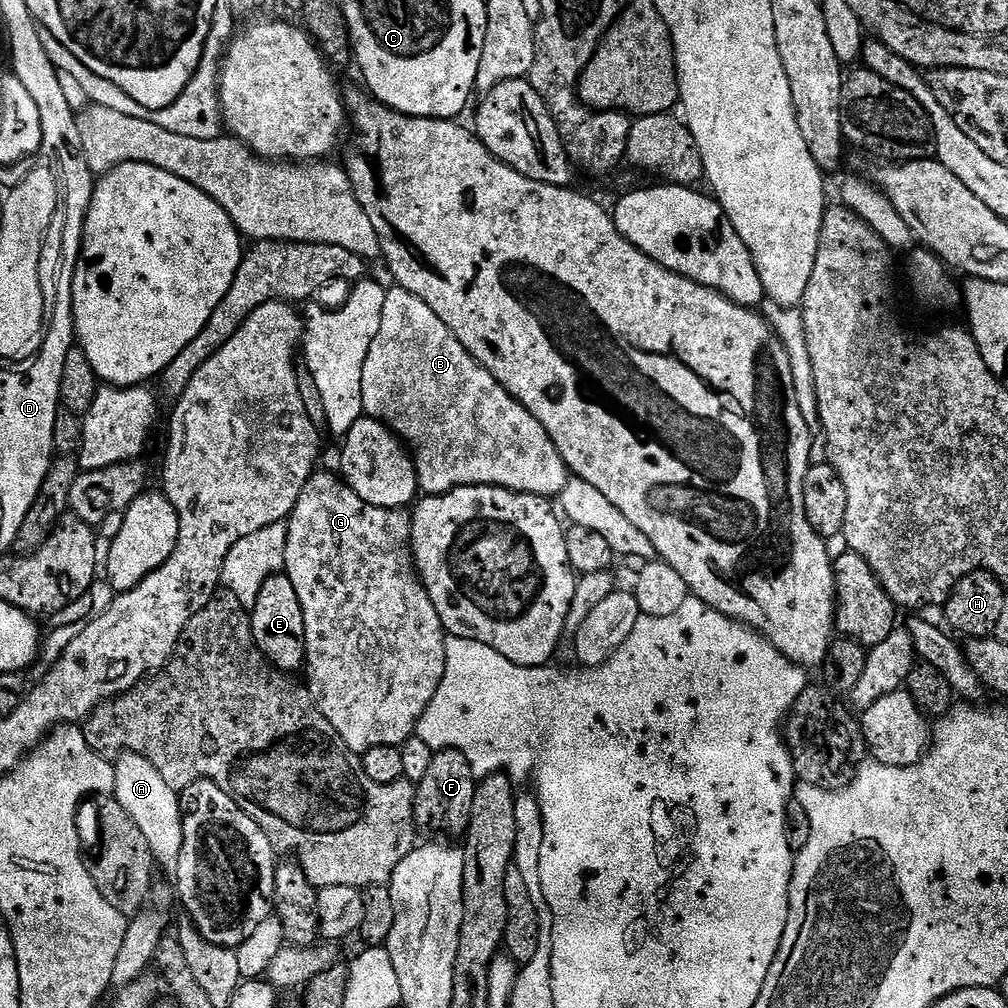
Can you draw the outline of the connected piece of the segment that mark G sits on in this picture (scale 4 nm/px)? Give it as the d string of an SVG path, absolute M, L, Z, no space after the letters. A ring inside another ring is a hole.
M317 470L308 478L308 485L296 503L296 509L287 521L288 542L286 544L286 558L284 559L284 572L290 578L294 590L298 594L298 602L302 602L302 614L306 622L306 646L308 659L306 673L308 672L307 687L310 689L316 707L338 730L342 742L351 752L363 754L371 748L394 748L400 746L413 735L420 717L428 711L434 694L444 677L446 666L446 646L444 641L446 633L442 622L438 618L438 610L434 610L434 602L430 602L430 594L424 589L424 581L416 571L416 561L412 559L412 518L403 508L384 509L368 505L344 482L335 472Z

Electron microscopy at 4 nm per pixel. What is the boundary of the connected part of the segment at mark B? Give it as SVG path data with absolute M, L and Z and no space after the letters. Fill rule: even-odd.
M399 286L388 288L386 306L382 308L382 330L378 332L378 338L374 338L374 342L370 346L370 354L366 356L366 366L362 368L362 402L365 417L383 423L410 449L416 463L421 493L429 496L442 496L446 492L452 492L456 488L465 488L471 484L492 484L495 488L508 488L512 492L529 492L532 496L556 498L568 485L570 479L568 468L558 454L550 434L546 434L542 422L538 422L538 418L534 418L534 414L530 414L530 410L526 410L526 406L519 404L497 382L494 374L490 374L490 370L483 368L470 355L466 346L462 346L462 342L458 342L458 338L454 338L454 334L446 326L446 322L442 322L442 318L438 318L438 314L434 314L434 310L430 310L430 306L426 306L426 302L422 302L422 298L410 294L405 288Z

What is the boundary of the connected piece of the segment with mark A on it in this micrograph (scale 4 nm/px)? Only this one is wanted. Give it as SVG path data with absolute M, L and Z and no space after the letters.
M136 752L124 753L115 763L114 797L145 835L155 863L174 872L181 858L184 842L183 805L179 793L163 781L153 763Z

